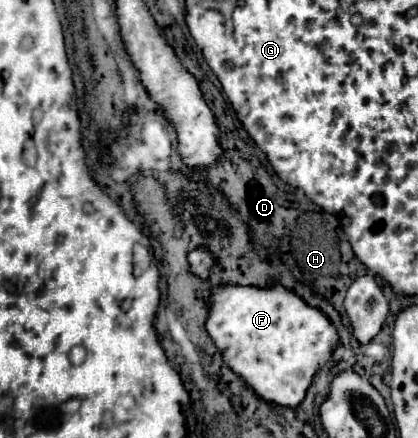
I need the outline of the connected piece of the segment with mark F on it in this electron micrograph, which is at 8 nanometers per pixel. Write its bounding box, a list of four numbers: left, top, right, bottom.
[204,283,338,409]

